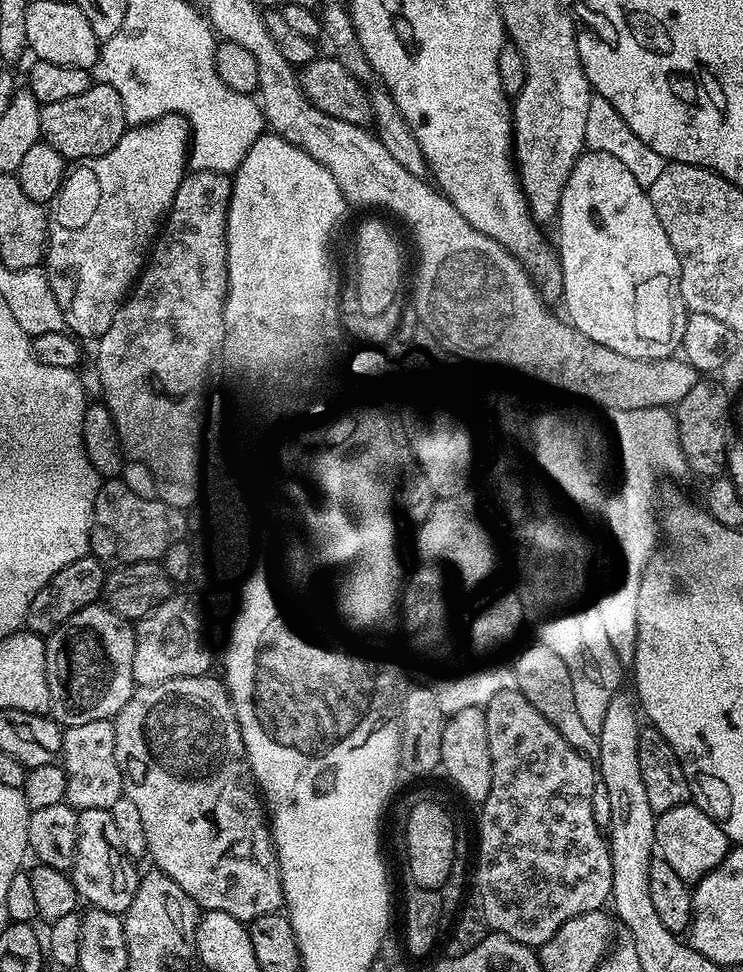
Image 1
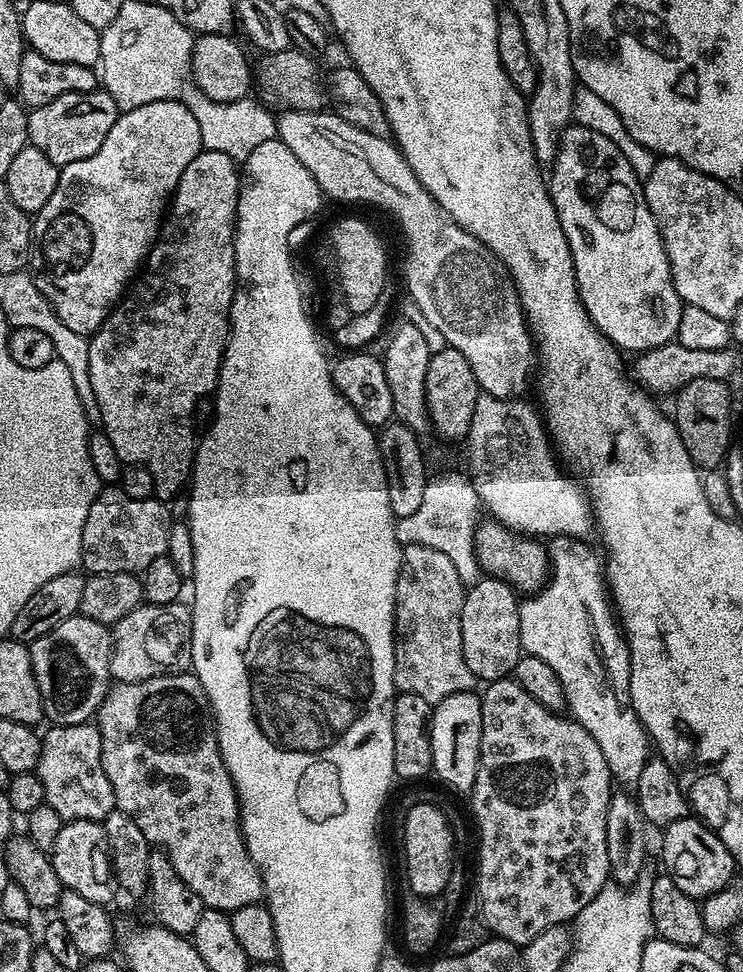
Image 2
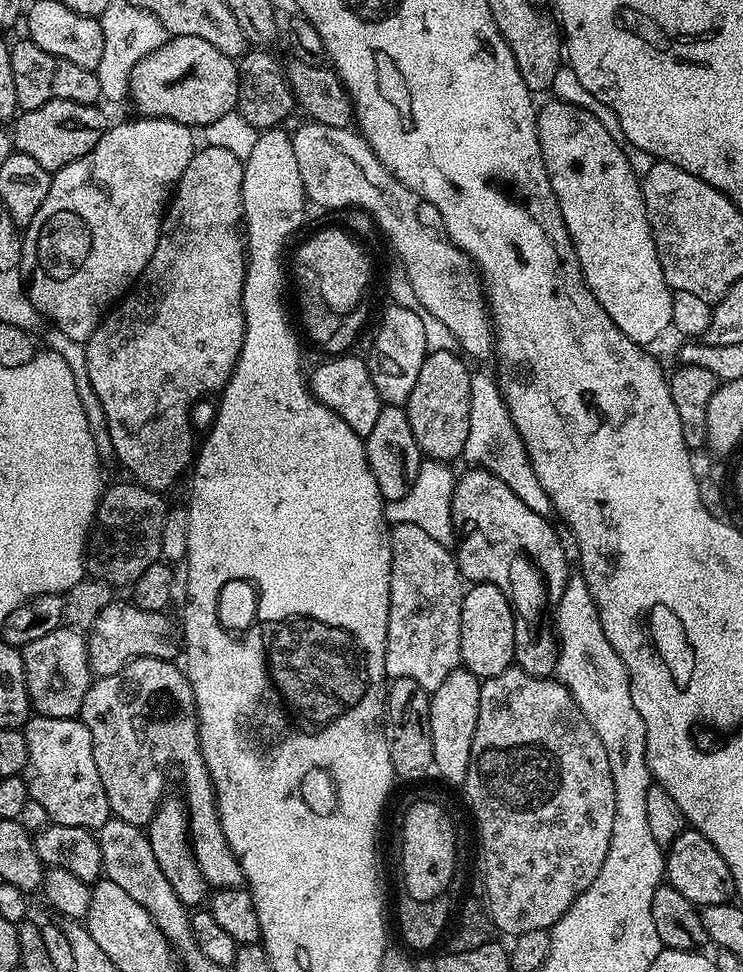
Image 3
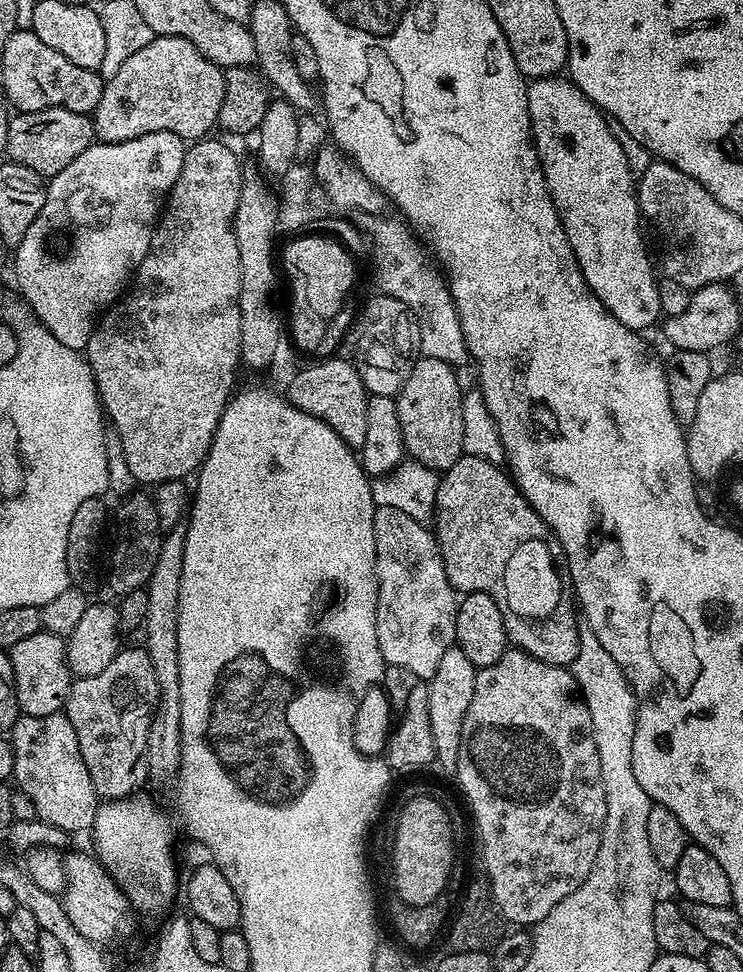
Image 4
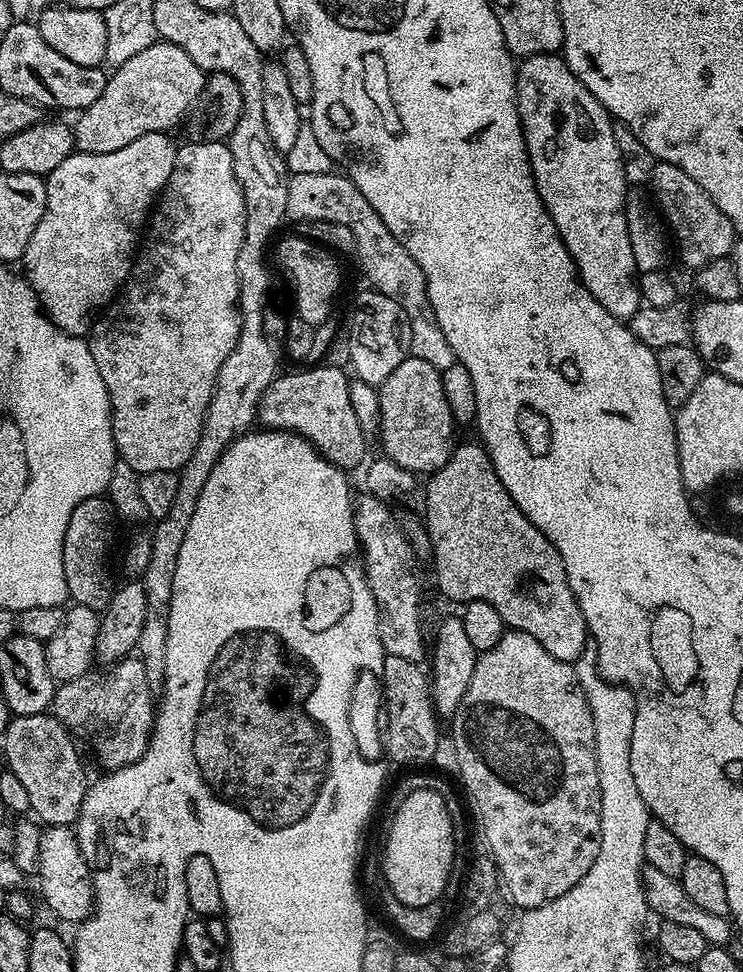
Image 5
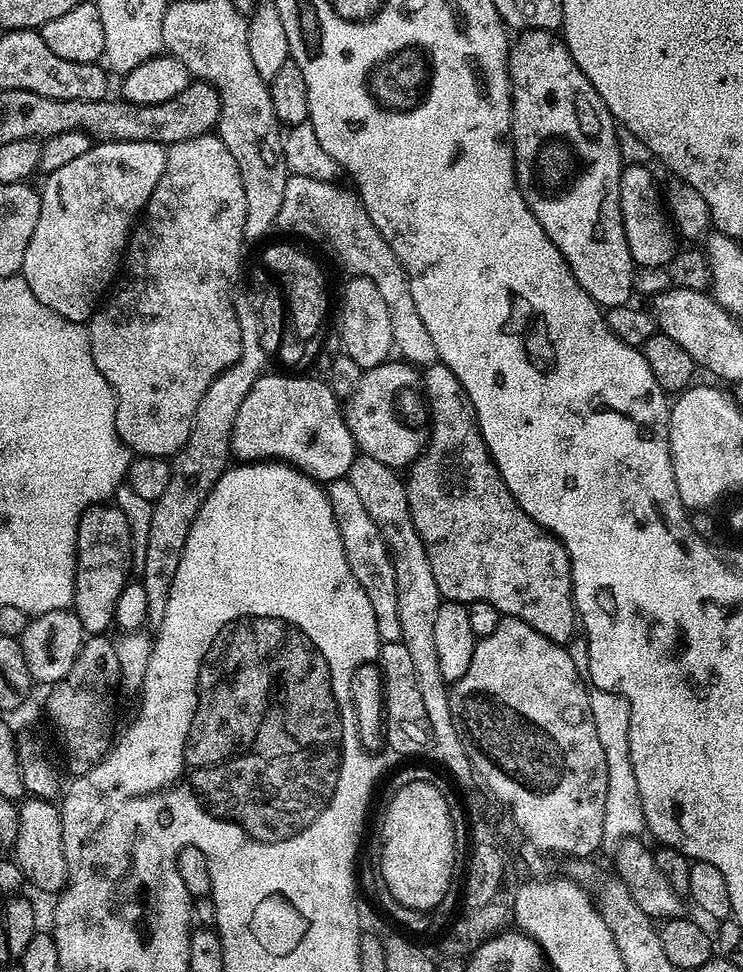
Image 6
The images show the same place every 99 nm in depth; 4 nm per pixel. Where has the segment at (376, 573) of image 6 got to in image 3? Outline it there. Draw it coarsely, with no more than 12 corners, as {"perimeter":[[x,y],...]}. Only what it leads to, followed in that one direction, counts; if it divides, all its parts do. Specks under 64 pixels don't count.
{"perimeter":[[391,529],[385,677],[461,667],[466,591],[426,530]]}

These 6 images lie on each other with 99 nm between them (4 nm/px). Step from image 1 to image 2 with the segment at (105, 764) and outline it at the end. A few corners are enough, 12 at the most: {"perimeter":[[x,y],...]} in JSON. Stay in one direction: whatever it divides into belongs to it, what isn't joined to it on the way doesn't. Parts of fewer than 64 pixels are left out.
{"perimeter":[[95,723],[43,733],[34,769],[65,822],[116,808]]}

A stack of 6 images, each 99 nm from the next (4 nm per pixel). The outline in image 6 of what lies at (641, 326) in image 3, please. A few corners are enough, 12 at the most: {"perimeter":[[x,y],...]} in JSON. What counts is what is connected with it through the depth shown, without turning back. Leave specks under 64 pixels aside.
{"perimeter":[[556,32],[508,49],[516,184],[601,309],[629,303],[618,125]]}

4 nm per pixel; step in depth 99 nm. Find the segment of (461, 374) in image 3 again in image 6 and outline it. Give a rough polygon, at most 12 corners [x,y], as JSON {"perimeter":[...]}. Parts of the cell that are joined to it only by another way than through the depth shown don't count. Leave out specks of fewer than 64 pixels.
{"perimeter":[[389,358],[342,413],[357,449],[403,470],[426,447],[422,376]]}

